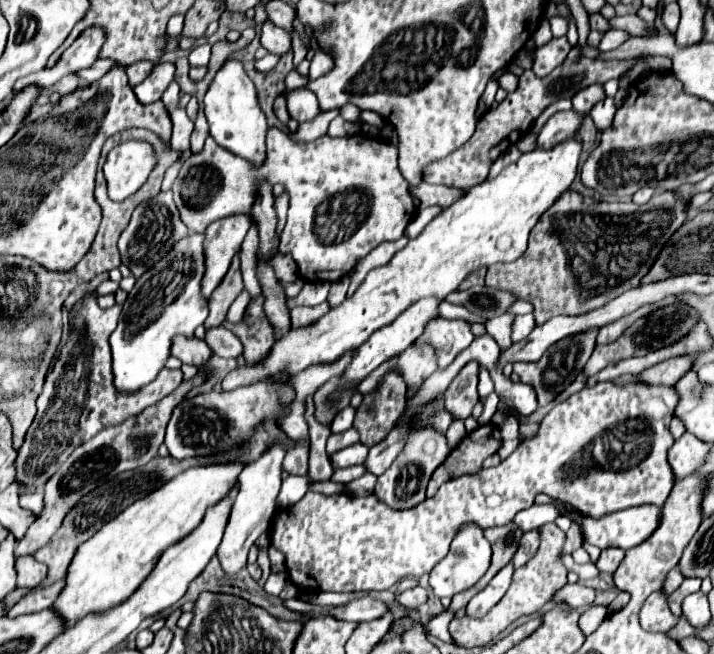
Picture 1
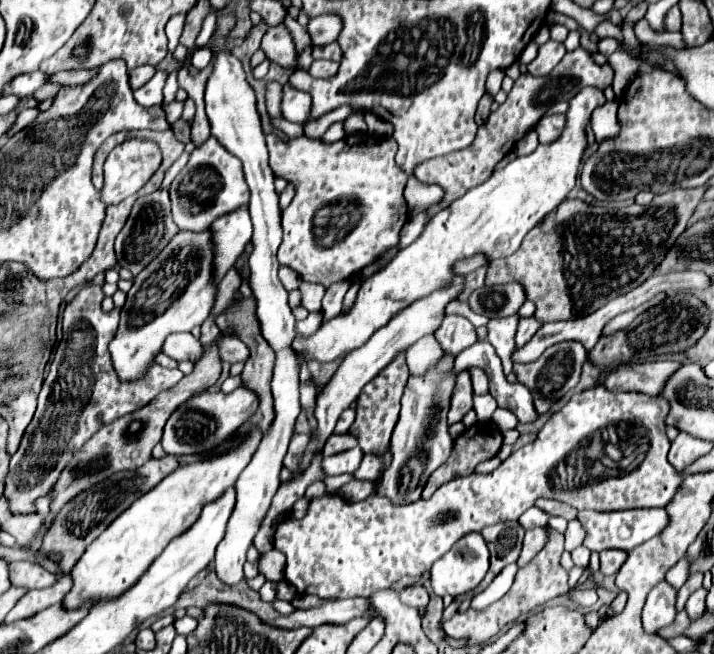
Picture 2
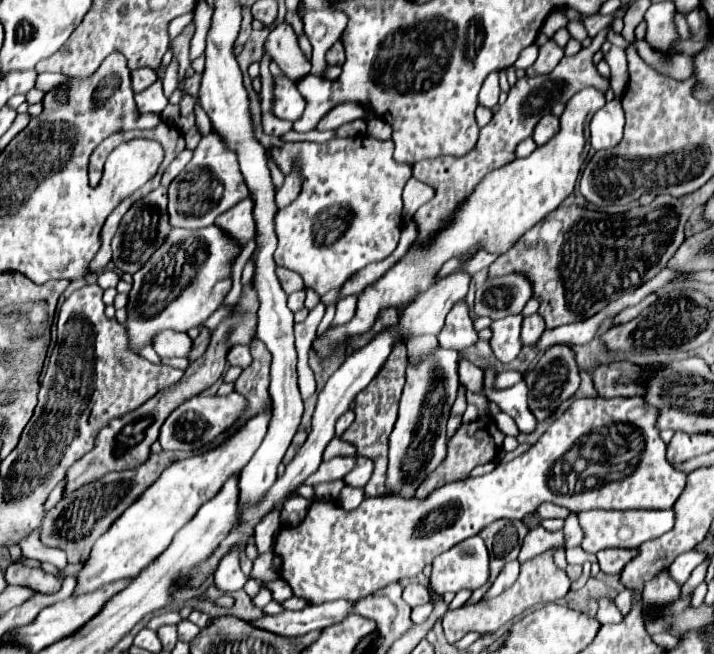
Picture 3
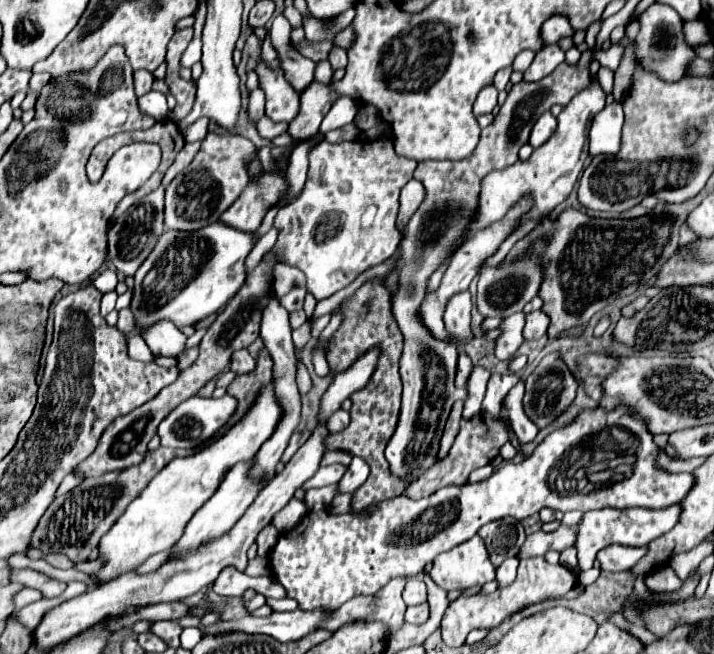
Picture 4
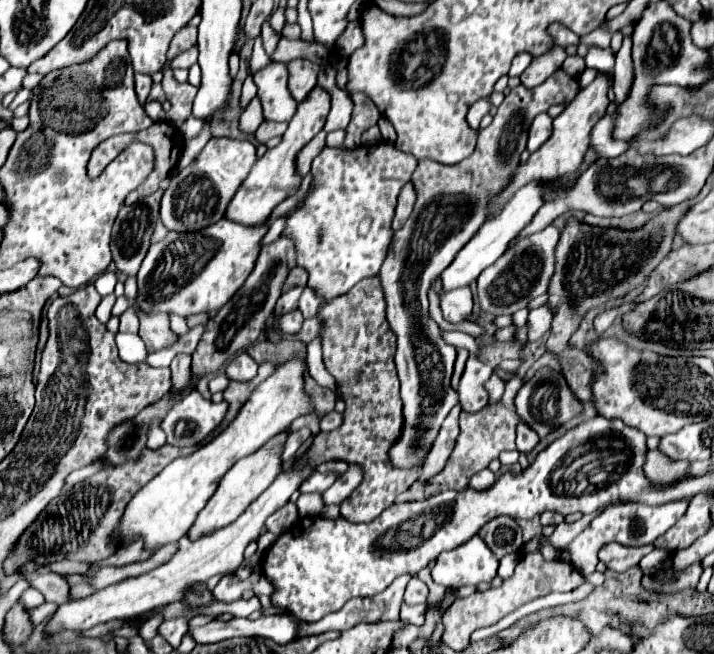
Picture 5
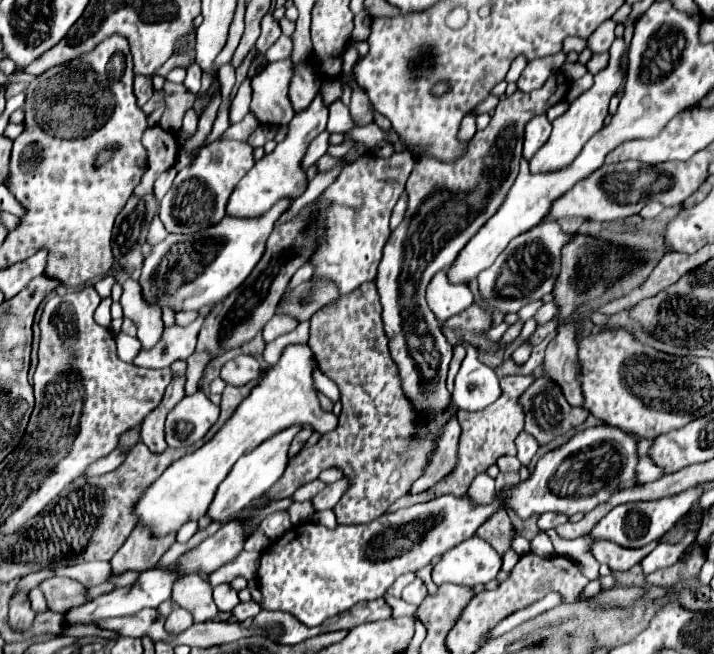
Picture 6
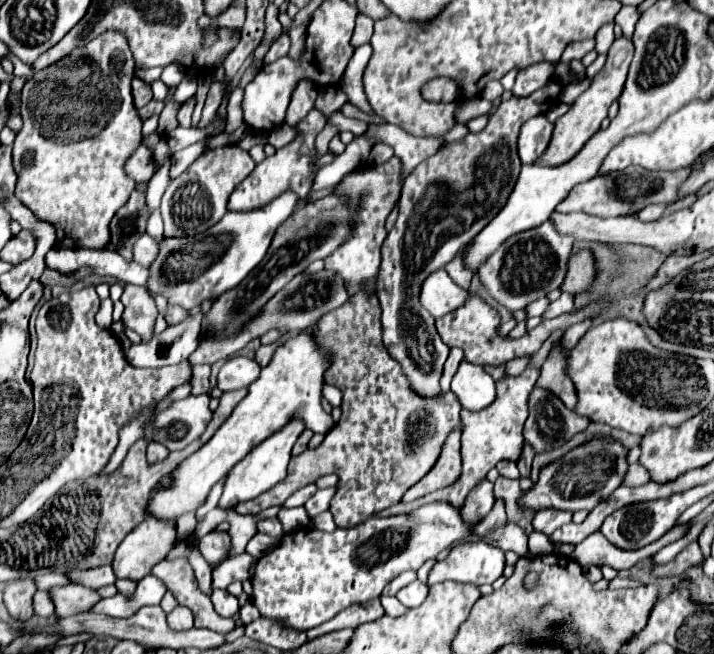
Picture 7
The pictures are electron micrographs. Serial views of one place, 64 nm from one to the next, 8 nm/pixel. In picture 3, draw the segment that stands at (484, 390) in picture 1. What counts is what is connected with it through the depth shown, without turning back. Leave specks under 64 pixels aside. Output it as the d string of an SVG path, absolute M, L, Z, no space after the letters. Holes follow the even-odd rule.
M470 360L460 362L458 374L460 374L460 384L464 384L466 390L470 390L470 392L484 390L484 372L478 366L474 366Z

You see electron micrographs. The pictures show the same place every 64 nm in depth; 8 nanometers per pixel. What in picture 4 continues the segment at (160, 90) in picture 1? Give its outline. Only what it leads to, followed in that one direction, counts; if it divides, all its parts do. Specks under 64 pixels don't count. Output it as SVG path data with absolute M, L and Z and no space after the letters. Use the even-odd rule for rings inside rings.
M150 90L144 96L140 96L138 106L140 106L140 112L152 116L158 122L162 122L166 118L168 104L166 104L166 96L160 90Z

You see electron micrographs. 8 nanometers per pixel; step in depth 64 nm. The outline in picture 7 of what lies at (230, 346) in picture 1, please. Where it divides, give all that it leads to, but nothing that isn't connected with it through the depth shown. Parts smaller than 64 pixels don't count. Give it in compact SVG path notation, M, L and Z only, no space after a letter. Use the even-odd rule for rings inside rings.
M244 356L228 358L226 364L220 368L218 388L222 392L228 392L250 386L260 376L260 370L262 370L260 364L252 358L244 358Z

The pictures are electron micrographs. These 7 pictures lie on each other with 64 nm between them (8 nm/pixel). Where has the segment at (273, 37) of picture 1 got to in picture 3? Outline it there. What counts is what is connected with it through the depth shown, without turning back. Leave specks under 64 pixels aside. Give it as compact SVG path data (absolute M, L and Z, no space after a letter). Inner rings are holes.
M282 22L272 28L264 42L264 52L280 66L290 80L300 80L310 72L310 62L304 58L294 30Z

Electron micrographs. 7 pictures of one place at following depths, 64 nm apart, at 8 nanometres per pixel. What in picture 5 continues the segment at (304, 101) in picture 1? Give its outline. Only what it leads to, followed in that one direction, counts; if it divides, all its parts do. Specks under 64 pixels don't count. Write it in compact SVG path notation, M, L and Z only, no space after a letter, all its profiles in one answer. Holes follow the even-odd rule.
M270 62L266 68L254 72L254 82L258 86L266 120L289 123L294 116L298 103L292 98L286 80L286 64Z

